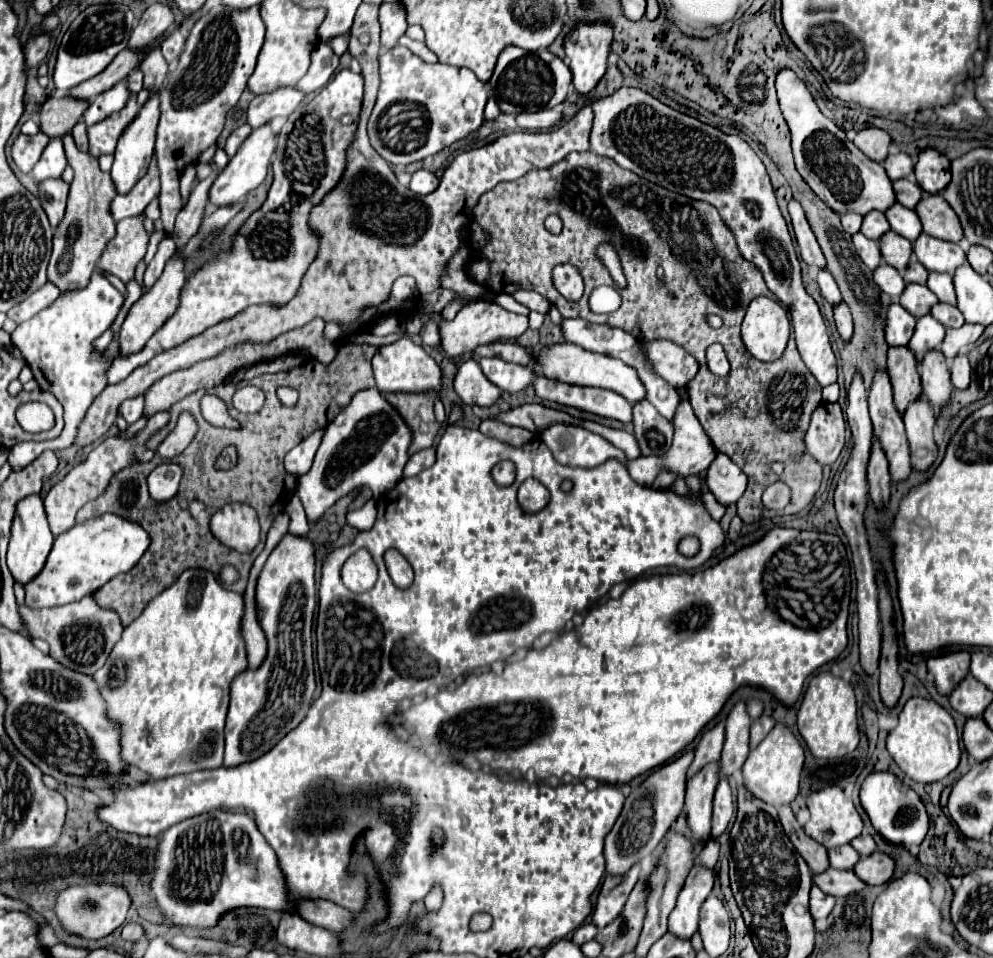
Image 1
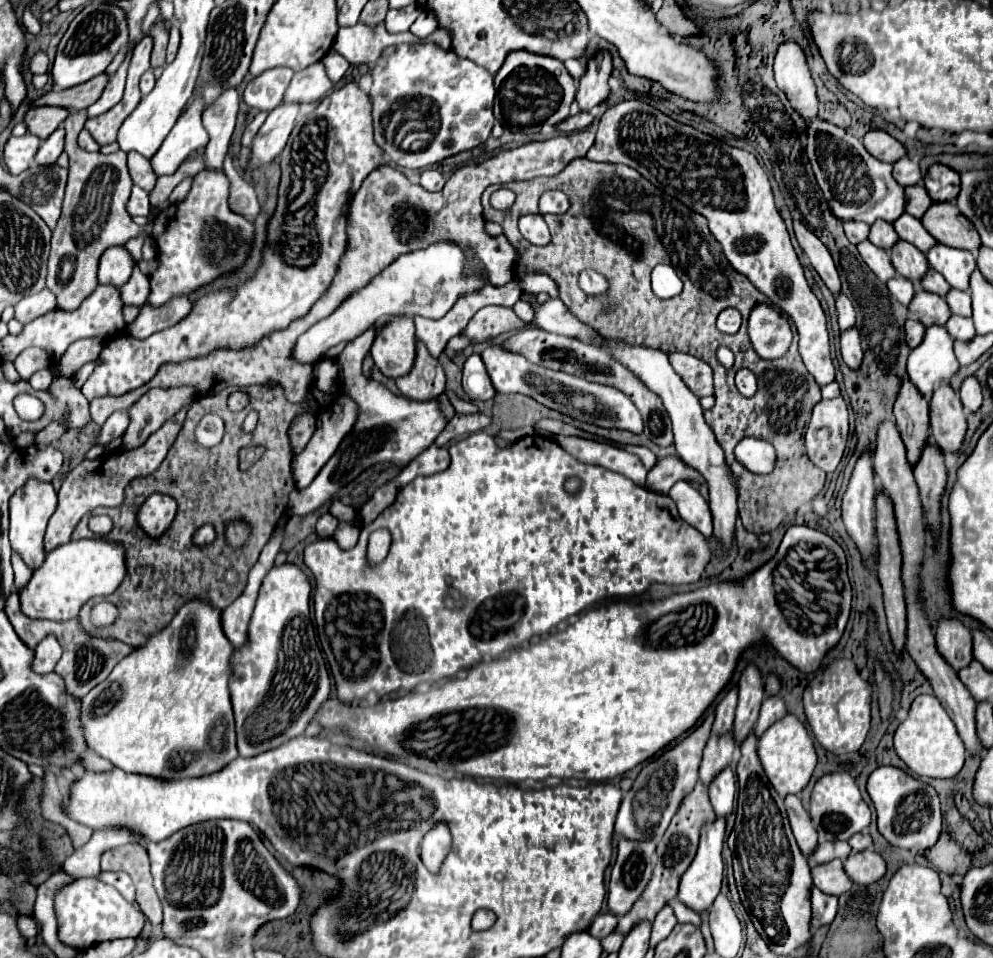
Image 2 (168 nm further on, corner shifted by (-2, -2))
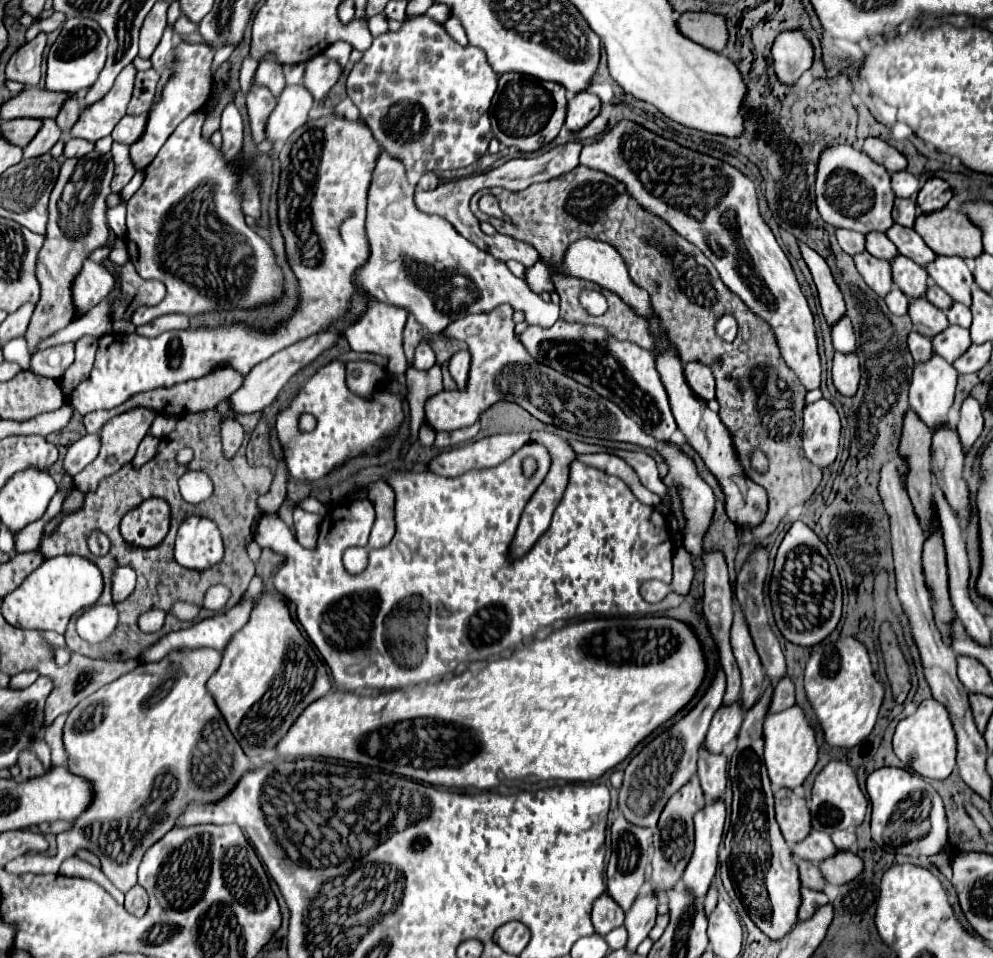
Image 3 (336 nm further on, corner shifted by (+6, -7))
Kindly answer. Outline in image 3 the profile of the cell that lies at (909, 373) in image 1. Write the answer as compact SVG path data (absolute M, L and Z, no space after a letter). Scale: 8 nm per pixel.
M913 411L907 413L905 423L903 423L903 435L901 435L901 445L899 445L899 455L907 459L909 463L909 475L907 475L907 493L909 499L913 503L913 509L917 513L917 519L925 531L925 535L929 535L933 531L933 475L931 475L931 437L933 433L929 431L929 427L925 427L925 423L921 423L921 419L917 419L917 415Z

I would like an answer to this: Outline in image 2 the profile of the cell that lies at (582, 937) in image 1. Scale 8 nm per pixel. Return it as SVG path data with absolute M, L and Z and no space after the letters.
M599 914L595 920L593 920L593 924L591 924L591 928L589 928L589 934L591 936L595 936L595 938L605 938L605 936L609 936L613 930L615 930L615 926L617 926L617 918L613 918L611 914Z

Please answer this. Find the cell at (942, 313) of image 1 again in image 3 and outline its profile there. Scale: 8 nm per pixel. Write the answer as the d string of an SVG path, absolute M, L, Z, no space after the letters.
M949 325L947 331L933 337L935 353L941 355L949 363L959 359L969 349L969 345L971 345L969 331L963 329L963 327L957 327L957 325Z

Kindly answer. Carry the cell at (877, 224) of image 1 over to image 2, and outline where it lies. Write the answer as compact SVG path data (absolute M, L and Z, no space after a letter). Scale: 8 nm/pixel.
M877 220L877 222L871 226L869 240L871 240L875 246L879 246L879 248L889 250L889 248L899 240L899 236L897 236L893 224L889 224L889 222L885 222L885 220Z

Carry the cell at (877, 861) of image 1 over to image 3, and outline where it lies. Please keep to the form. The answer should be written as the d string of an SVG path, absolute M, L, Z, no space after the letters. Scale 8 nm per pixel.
M851 849L837 851L833 857L825 859L819 865L823 879L827 883L831 883L831 885L845 885L845 883L849 883L851 879L855 879L859 875L861 867L863 867L863 861Z

